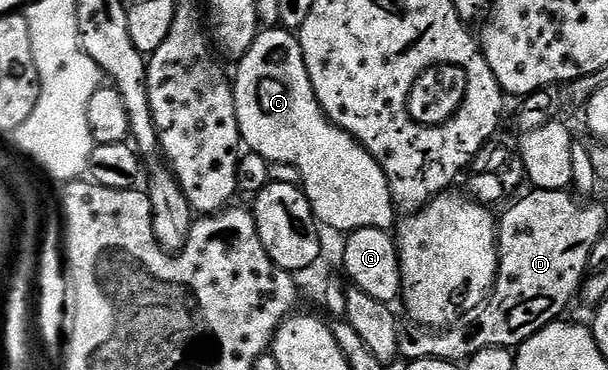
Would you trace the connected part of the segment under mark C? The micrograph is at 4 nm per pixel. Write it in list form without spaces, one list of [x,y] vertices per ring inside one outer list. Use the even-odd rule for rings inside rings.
[[[262,28],[251,47],[236,62],[237,78],[234,76],[231,84],[242,142],[266,161],[290,165],[301,176],[299,184],[305,190],[318,222],[335,227],[346,235],[356,229],[392,230],[395,225],[395,202],[387,175],[350,133],[333,124],[321,110],[319,99],[311,87],[311,75],[307,75],[300,40],[288,29],[272,28]]]

